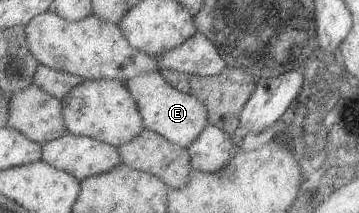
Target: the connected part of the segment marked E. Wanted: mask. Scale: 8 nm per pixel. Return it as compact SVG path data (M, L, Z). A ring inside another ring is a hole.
M161 71L138 75L127 83L143 111L146 128L163 134L180 146L190 148L213 124L208 105L199 96L172 86Z

